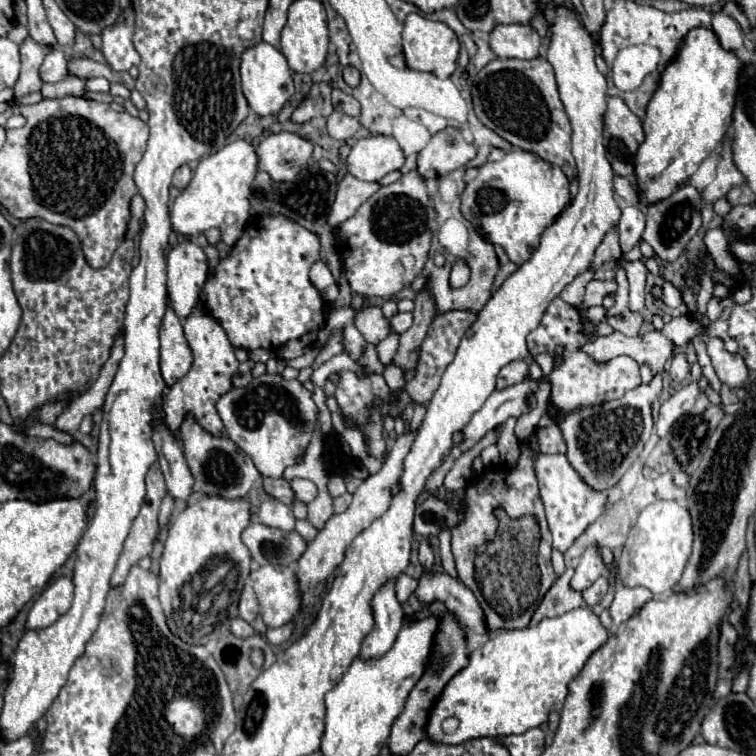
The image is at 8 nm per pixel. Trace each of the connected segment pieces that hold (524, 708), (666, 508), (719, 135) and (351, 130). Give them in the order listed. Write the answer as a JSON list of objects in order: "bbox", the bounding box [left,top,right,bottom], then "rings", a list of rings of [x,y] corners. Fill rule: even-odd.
[{"bbox":[428,607,606,745],"rings":[[[588,607],[572,609],[564,615],[558,615],[556,619],[544,619],[536,627],[500,631],[494,639],[490,637],[484,647],[474,649],[468,655],[468,667],[464,667],[460,675],[454,675],[448,681],[444,695],[440,695],[440,699],[436,699],[436,707],[432,707],[432,719],[428,719],[428,739],[446,745],[458,745],[468,739],[520,735],[528,729],[540,727],[552,711],[562,709],[568,693],[568,683],[580,673],[586,659],[606,643],[606,639],[606,629]],[[448,717],[456,717],[460,721],[458,729],[450,735],[442,733],[442,721]]]},{"bbox":[618,501,692,595],"rings":[[[656,501],[648,505],[630,529],[624,551],[618,559],[618,579],[626,587],[646,587],[654,595],[670,591],[682,577],[692,551],[692,521],[684,505],[676,501]]]},{"bbox":[634,27,742,203],"rings":[[[694,27],[684,35],[680,55],[662,71],[642,123],[646,139],[636,153],[634,175],[642,187],[640,197],[644,203],[670,197],[724,139],[732,123],[740,71],[742,61],[734,51],[720,45],[712,29]]]},{"bbox":[326,111,360,141],"rings":[[[334,111],[334,113],[328,117],[326,129],[328,129],[328,135],[330,135],[332,139],[346,141],[346,139],[352,139],[352,137],[356,135],[356,131],[360,129],[360,123],[358,123],[358,119],[350,117],[350,115],[344,115],[344,113],[340,113],[340,111]]]}]

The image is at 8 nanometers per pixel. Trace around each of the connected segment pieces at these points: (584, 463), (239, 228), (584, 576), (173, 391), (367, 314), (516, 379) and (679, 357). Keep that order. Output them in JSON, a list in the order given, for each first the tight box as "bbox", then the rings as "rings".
[{"bbox":[558,375,662,489],"rings":[[[656,375],[652,383],[628,391],[622,399],[608,401],[596,407],[584,407],[580,413],[558,417],[558,425],[568,445],[568,461],[578,469],[582,479],[598,489],[614,487],[626,469],[638,459],[652,433],[652,401],[662,391],[662,377]]]},{"bbox":[172,139,258,247],"rings":[[[236,139],[228,143],[224,149],[204,157],[190,181],[190,185],[176,197],[172,207],[172,229],[178,235],[200,235],[218,225],[222,233],[222,241],[233,247],[248,225],[250,217],[250,185],[258,171],[258,155],[256,147],[246,139]]]},{"bbox":[570,545,606,591],"rings":[[[588,545],[584,555],[580,557],[580,565],[576,567],[576,573],[570,581],[570,585],[576,591],[584,591],[604,573],[606,573],[606,565],[600,557],[600,545]]]},{"bbox":[164,303,240,439],"rings":[[[200,303],[184,321],[184,335],[194,351],[194,363],[192,369],[170,387],[170,393],[164,395],[164,413],[168,429],[172,431],[172,435],[176,435],[176,439],[180,439],[180,423],[184,421],[184,415],[192,415],[192,419],[196,419],[200,427],[204,427],[204,431],[212,435],[224,435],[224,425],[216,411],[216,399],[220,399],[220,395],[226,395],[232,389],[232,377],[238,371],[240,363],[224,329],[214,317],[206,313]]]},{"bbox":[354,307,392,345],"rings":[[[364,307],[364,309],[360,309],[358,315],[356,315],[354,325],[364,335],[364,339],[368,343],[374,343],[374,345],[384,341],[392,333],[390,323],[382,315],[380,307]]]},{"bbox":[496,361,528,389],"rings":[[[512,361],[506,367],[502,367],[498,379],[496,379],[496,389],[504,389],[510,385],[516,385],[528,377],[528,363],[526,361]]]},{"bbox":[670,353,690,383],"rings":[[[676,353],[672,357],[672,365],[670,365],[670,377],[672,381],[678,381],[682,383],[690,373],[690,363],[686,361],[686,355],[684,353]]]}]

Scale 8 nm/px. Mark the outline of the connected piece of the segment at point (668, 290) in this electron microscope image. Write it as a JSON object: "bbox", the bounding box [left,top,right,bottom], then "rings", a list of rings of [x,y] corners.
{"bbox":[664,283,682,307],"rings":[[[664,283],[664,303],[668,307],[678,307],[682,301],[682,293],[672,285],[672,283]]]}

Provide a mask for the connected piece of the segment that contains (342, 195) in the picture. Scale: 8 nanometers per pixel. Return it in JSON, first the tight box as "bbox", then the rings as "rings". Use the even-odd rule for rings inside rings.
{"bbox":[328,173,380,227],"rings":[[[346,173],[342,177],[342,181],[338,183],[338,193],[336,193],[336,201],[334,201],[330,215],[328,215],[328,223],[332,227],[336,227],[342,221],[346,221],[346,217],[352,217],[356,213],[356,209],[368,197],[372,197],[378,189],[380,189],[378,183],[366,183],[366,181],[356,179],[354,175]]]}

